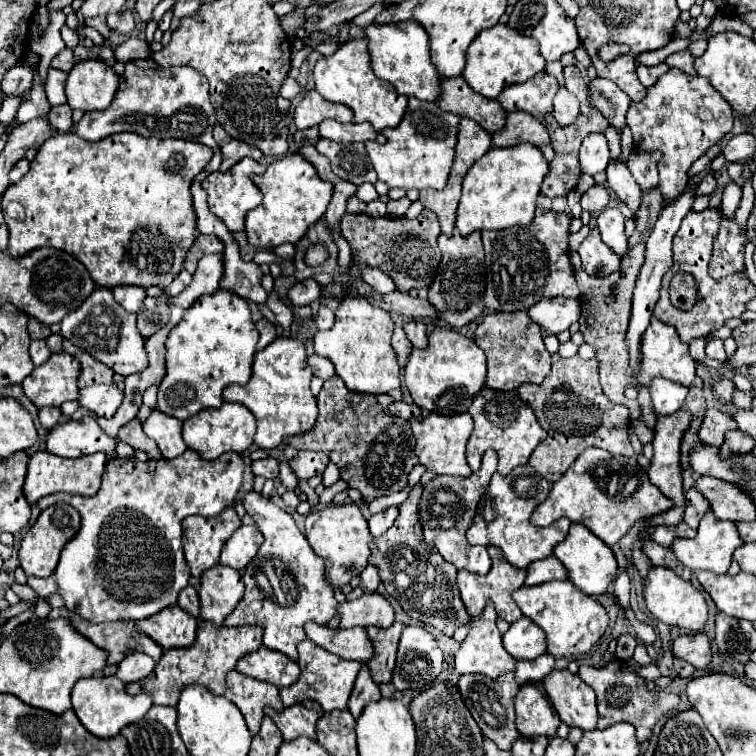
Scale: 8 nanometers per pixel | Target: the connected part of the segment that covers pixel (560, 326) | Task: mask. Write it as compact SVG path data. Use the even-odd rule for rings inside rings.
M546 298L538 304L534 304L528 310L528 314L544 330L548 330L552 334L560 334L560 332L568 330L570 324L578 322L578 318L582 314L582 306L580 304L550 304L550 298Z

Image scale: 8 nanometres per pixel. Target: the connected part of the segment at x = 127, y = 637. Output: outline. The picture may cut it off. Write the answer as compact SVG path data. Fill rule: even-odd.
M52 608L48 614L50 620L54 618L68 618L70 624L78 634L100 646L108 652L108 664L118 664L126 654L138 650L150 654L154 660L160 660L162 648L152 642L146 634L136 630L132 620L118 620L118 622L104 622L102 626L92 626L90 622L82 622L76 614L70 614L66 608Z

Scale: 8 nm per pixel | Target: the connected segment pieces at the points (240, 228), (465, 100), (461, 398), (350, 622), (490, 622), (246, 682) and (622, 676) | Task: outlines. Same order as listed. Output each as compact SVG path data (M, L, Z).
M242 158L236 166L232 166L228 172L212 172L202 182L202 188L208 192L208 206L210 212L220 218L230 232L244 232L244 216L252 208L256 208L262 202L260 188L252 182L252 174L258 170L258 162L252 158Z
M462 76L458 78L442 78L442 94L436 98L438 108L446 112L454 112L458 116L470 116L490 134L498 132L506 122L506 112L498 106L496 100L482 98L476 94Z
M436 326L428 334L428 346L424 350L412 348L408 364L404 368L404 386L408 388L412 400L434 414L452 416L468 412L468 406L482 390L486 382L486 356L472 338L462 336L460 332L444 326Z
M366 592L358 600L342 602L336 614L340 616L340 628L354 628L354 626L388 628L394 622L392 606L378 592L372 592L372 594Z
M488 602L482 616L472 622L466 640L456 652L454 668L458 674L478 672L498 678L500 674L514 672L516 660L502 646L502 634L496 628L496 618L494 604Z
M232 670L226 678L226 692L224 696L238 706L242 712L246 726L252 734L258 734L260 722L264 716L264 708L284 710L278 688L270 686L266 682L258 682L254 678L246 678L244 674L238 674Z
M610 662L610 666L606 668L594 668L594 666L580 666L580 674L578 674L588 686L592 686L592 690L596 692L598 698L598 728L608 728L616 722L630 722L636 728L636 740L638 742L646 742L652 736L652 728L658 722L658 718L662 718L666 712L676 710L678 706L678 696L674 694L660 694L658 698L648 692L646 688L646 680L636 676L626 662Z

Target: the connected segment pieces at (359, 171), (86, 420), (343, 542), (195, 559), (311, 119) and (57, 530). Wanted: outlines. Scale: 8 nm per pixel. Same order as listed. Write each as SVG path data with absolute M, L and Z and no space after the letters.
M320 138L316 144L318 152L330 158L332 172L340 176L342 180L348 180L352 184L376 184L376 172L372 168L372 162L366 154L364 144L338 144L330 142L326 138Z
M84 416L80 422L68 420L58 424L46 438L46 450L64 458L80 458L94 452L112 454L114 446L116 438L106 436L94 416Z
M354 502L316 510L306 516L304 524L306 524L306 540L312 546L312 550L324 560L326 576L332 588L348 584L354 576L358 576L366 568L370 556L368 544L372 540L372 534L368 530L366 518L362 516L360 508Z
M228 506L218 516L188 516L182 522L182 546L184 558L192 570L192 576L200 576L204 570L218 564L224 542L242 526L234 508Z
M316 90L306 92L306 96L296 106L296 112L294 112L296 128L298 130L312 128L312 126L318 126L326 118L332 118L332 120L342 122L342 124L352 122L352 114L350 114L348 106L338 106L334 102L328 102Z
M54 504L48 506L40 518L36 520L36 524L26 532L22 544L20 544L20 566L24 568L26 576L40 576L40 578L48 578L56 566L58 566L58 558L60 552L64 548L66 542L70 542L76 532L80 530L80 514L70 506L70 504Z

